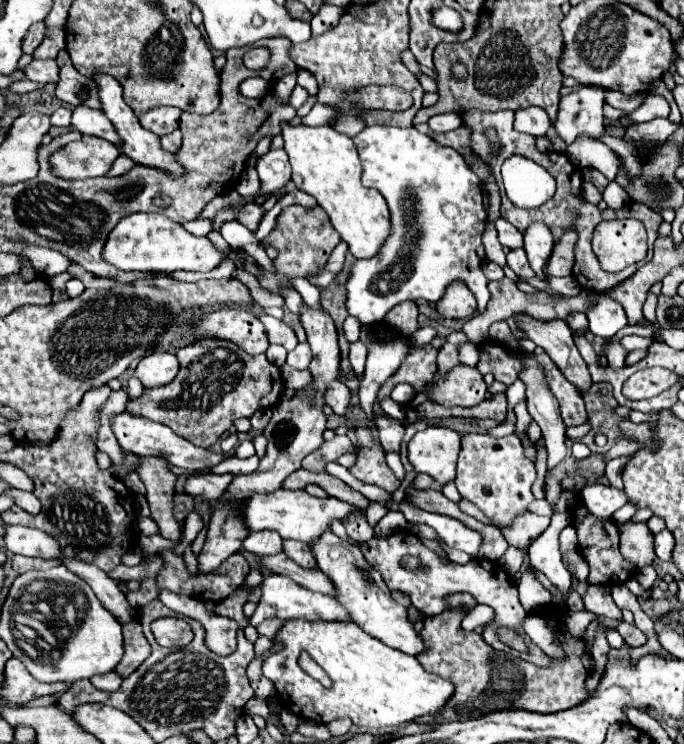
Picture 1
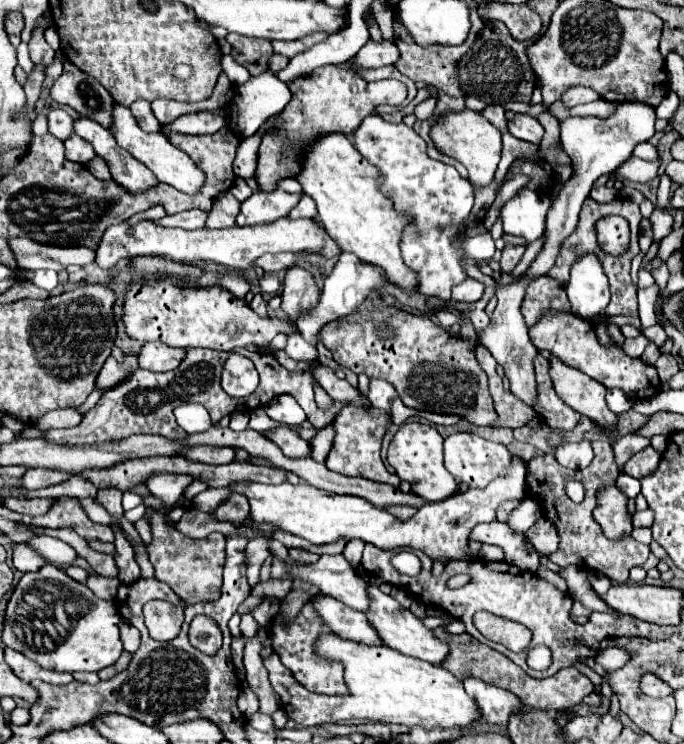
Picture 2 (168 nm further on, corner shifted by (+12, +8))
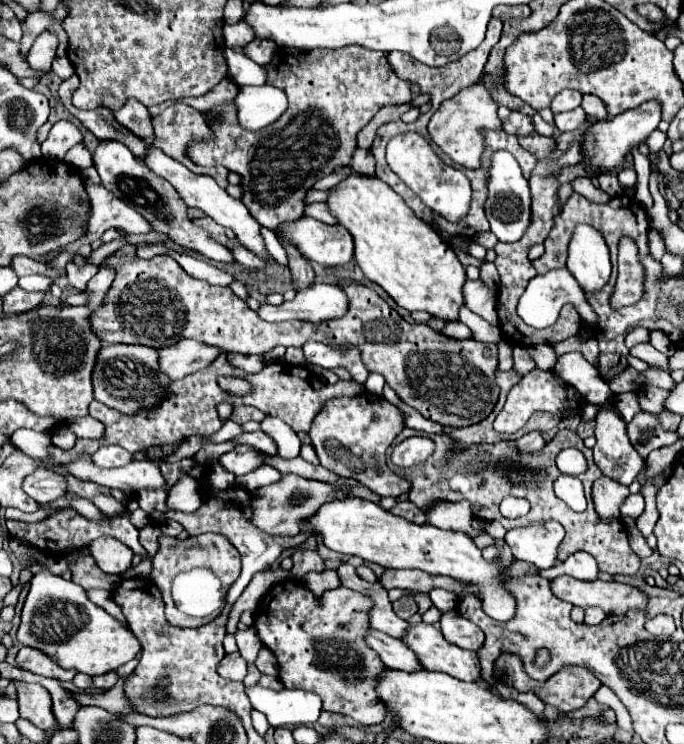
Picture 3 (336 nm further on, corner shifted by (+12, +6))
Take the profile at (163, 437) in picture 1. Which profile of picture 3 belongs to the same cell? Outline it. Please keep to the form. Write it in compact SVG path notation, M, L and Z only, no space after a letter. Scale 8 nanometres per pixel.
M236 446L232 452L220 456L218 460L226 470L234 472L236 476L244 476L266 464L266 454L252 446Z

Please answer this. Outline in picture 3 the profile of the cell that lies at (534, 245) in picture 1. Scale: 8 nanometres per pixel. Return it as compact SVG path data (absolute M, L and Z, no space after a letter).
M496 150L490 162L490 176L488 176L488 198L484 202L486 218L490 222L490 230L500 242L516 242L522 238L524 230L530 222L530 190L528 180L524 178L520 164L508 150Z

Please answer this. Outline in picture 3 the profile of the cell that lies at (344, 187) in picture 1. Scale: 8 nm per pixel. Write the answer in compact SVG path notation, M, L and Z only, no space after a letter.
M352 174L330 190L330 198L326 202L332 214L336 214L338 222L354 236L354 246L356 246L354 258L362 268L362 272L372 282L382 286L400 308L406 308L410 312L424 310L432 318L444 322L458 320L458 312L464 306L464 296L462 296L462 286L466 282L464 266L458 262L454 250L448 244L444 244L444 240L432 230L432 226L420 220L388 184L380 182L380 178L376 176Z

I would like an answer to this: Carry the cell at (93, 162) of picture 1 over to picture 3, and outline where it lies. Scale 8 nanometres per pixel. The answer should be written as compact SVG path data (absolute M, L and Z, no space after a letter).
M80 144L80 146L74 146L74 148L66 154L64 162L66 162L70 168L82 172L82 170L86 170L86 168L92 166L92 156L90 156L90 152L86 150L86 146Z

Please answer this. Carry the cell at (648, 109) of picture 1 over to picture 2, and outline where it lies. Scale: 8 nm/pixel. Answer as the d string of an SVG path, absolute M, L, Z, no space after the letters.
M604 98L590 102L590 104L580 104L570 108L570 116L596 116L596 118L608 118L614 114L614 110L618 108L616 102L608 102Z

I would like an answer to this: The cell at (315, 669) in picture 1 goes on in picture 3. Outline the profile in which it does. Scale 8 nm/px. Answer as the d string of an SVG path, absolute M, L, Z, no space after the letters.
M288 578L278 582L272 592L262 600L262 604L254 612L254 628L266 648L270 648L280 666L280 680L286 688L300 688L312 690L322 698L322 710L336 712L354 718L362 726L376 726L382 724L388 706L384 706L382 698L376 694L376 684L384 674L386 666L382 664L380 656L366 644L366 634L370 628L368 610L372 610L372 600L362 596L350 588L334 588L326 590L318 600L312 590L298 578Z

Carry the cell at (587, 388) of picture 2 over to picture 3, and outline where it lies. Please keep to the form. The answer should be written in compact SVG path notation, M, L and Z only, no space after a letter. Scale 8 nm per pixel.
M606 406L596 416L596 446L592 452L602 474L624 486L632 484L646 466L628 440L626 422L616 418Z

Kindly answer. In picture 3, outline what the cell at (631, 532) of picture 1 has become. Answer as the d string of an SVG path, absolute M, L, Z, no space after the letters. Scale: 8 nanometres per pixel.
M600 476L594 484L592 484L592 498L594 498L594 506L596 512L602 518L618 518L620 516L620 504L626 500L628 496L628 488L614 482L608 476Z

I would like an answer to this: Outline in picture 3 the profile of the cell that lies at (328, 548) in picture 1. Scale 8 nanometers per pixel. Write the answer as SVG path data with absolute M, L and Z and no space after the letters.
M424 622L410 626L404 642L416 652L426 670L446 672L464 682L476 682L480 678L478 654L450 644L436 626Z

